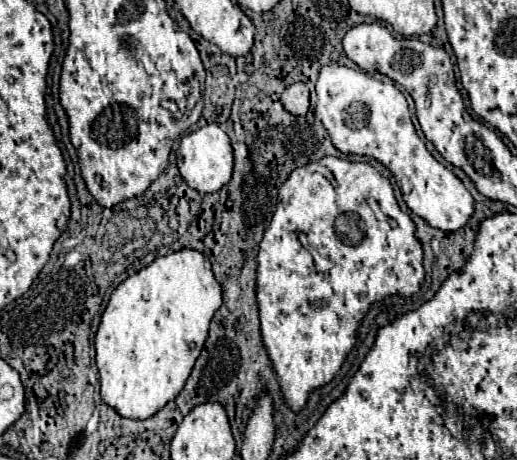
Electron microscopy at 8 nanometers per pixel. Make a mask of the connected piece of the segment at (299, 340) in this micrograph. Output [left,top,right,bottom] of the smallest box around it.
[257,156,425,412]

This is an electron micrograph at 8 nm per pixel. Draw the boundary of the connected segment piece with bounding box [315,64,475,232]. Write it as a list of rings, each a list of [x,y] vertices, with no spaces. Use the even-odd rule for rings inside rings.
[[[327,64],[319,72],[319,80],[317,80],[315,114],[323,122],[333,146],[339,152],[371,156],[371,158],[379,160],[381,164],[385,164],[393,172],[393,176],[395,176],[395,180],[401,188],[405,204],[417,216],[427,220],[433,228],[439,228],[443,232],[457,232],[473,216],[473,210],[475,210],[473,196],[467,192],[463,182],[451,170],[447,170],[441,162],[437,162],[431,156],[431,152],[425,148],[425,142],[421,142],[421,138],[417,136],[415,126],[411,122],[409,106],[407,106],[407,100],[405,100],[403,92],[397,90],[391,82],[375,80],[369,74],[365,74],[363,70],[351,70],[351,68],[341,66],[341,64]]]

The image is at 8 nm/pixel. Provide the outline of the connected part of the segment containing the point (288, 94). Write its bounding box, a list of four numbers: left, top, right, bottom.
[281,82,309,116]

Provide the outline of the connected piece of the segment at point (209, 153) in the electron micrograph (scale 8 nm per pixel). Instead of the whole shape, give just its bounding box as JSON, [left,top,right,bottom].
[177,124,233,194]

